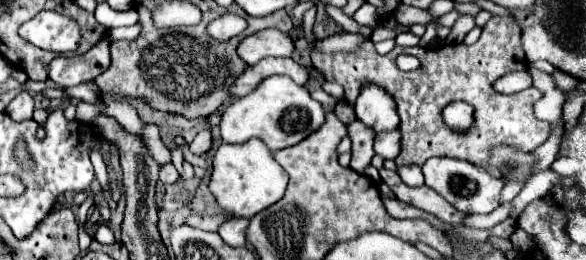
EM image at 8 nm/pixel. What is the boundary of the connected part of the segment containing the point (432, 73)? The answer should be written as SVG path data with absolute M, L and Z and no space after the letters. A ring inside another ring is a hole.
M492 16L482 28L482 36L478 38L478 42L472 46L466 44L444 44L440 48L396 46L392 52L380 56L374 50L372 40L366 40L354 52L348 54L342 52L326 54L314 46L312 64L316 70L324 72L326 80L338 82L344 88L346 100L350 104L354 104L358 90L368 82L376 82L378 86L386 88L392 94L398 106L402 132L402 152L396 158L396 166L408 164L422 166L432 156L448 156L456 160L466 160L480 168L490 168L488 148L492 148L494 144L504 142L520 146L524 150L534 150L550 136L550 124L538 120L532 110L534 102L542 98L542 92L538 88L528 88L512 96L492 92L494 80L498 80L508 72L524 70L528 66L520 42L520 28L502 16ZM400 54L418 56L422 68L414 72L402 72L396 66L396 58ZM454 100L464 100L470 106L474 106L474 122L466 132L454 132L442 120L444 106Z

